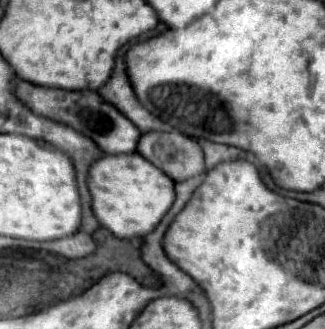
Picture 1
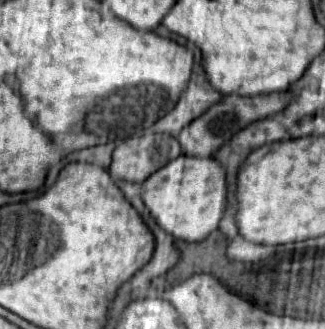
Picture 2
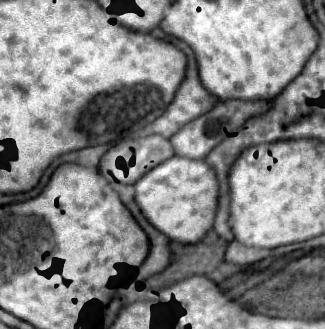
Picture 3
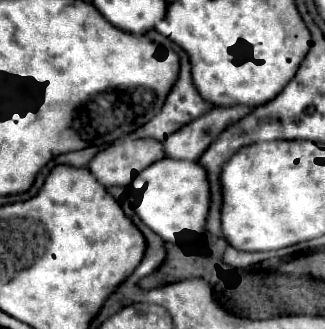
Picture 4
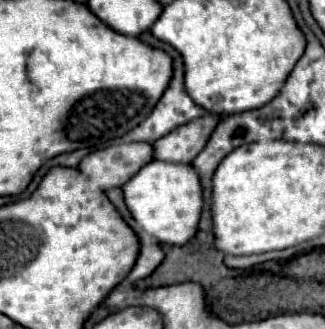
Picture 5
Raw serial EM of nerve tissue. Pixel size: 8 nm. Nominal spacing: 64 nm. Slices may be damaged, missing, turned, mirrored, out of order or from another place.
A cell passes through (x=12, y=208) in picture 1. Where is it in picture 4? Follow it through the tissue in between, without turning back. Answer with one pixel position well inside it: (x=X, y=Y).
(x=276, y=194)

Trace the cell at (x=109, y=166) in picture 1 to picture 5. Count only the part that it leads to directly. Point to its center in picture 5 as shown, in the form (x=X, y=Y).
(x=167, y=199)

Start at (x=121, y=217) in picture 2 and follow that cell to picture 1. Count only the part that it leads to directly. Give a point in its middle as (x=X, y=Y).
(x=216, y=242)

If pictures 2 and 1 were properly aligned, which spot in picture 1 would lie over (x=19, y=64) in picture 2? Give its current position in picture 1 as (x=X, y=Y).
(x=305, y=64)

